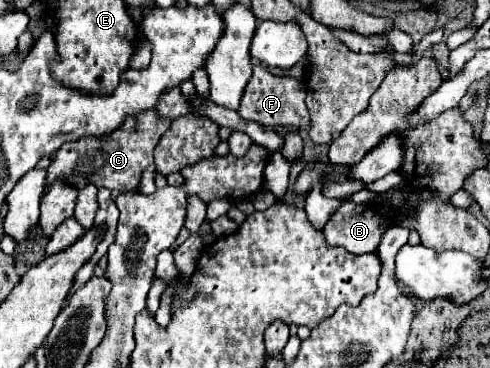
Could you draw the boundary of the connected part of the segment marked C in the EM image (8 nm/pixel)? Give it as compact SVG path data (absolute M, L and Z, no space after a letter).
M170 87L168 91L164 91L164 95L160 95L158 103L154 109L136 113L132 117L128 117L122 127L118 127L116 131L112 131L110 135L104 137L80 137L78 141L70 141L64 143L56 155L52 165L48 167L48 185L52 185L54 179L62 177L66 183L82 189L88 183L94 183L96 187L106 187L110 191L134 191L140 183L140 171L144 171L144 167L152 165L152 151L156 147L156 143L160 141L162 133L170 127L172 119L180 117L188 113L188 103L184 99L184 95L180 93L178 87Z

